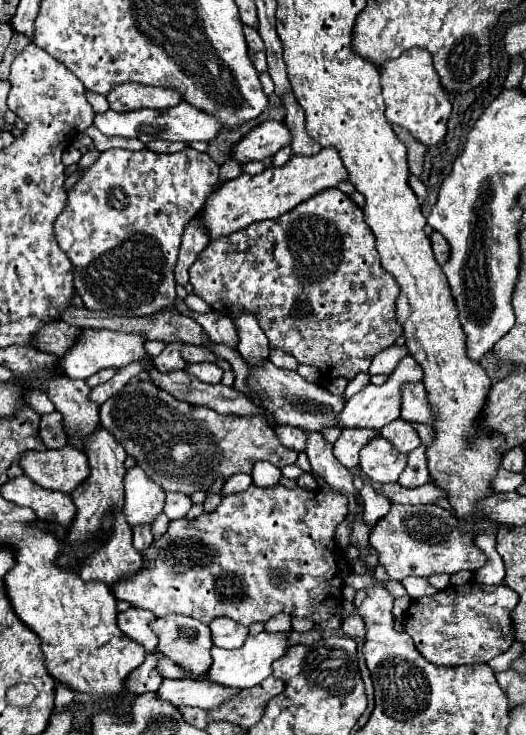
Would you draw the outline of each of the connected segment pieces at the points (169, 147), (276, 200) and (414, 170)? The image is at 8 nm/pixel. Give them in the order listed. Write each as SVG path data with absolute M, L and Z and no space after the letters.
M150 141L150 143L146 143L146 149L156 151L156 153L178 153L186 147L188 147L186 143L172 143L172 141Z
M324 147L316 155L292 155L290 161L282 167L266 167L258 175L242 173L236 179L226 181L218 191L214 191L204 205L204 227L208 229L210 239L230 235L248 227L250 223L276 219L286 211L294 209L298 203L316 195L318 191L338 187L340 181L348 179L348 171L342 165L342 159L334 147Z
M394 127L394 131L400 137L400 141L404 141L406 149L408 149L408 167L410 167L410 173L412 175L420 175L422 173L422 165L424 165L426 147L420 141L416 141L414 137L410 137L410 133L406 133L406 129Z

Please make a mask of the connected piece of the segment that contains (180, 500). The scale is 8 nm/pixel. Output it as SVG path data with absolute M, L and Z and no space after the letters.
M168 493L166 503L164 503L164 513L168 519L178 519L184 517L192 507L192 499L186 493Z

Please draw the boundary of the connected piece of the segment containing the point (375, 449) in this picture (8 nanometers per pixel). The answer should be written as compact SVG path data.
M378 435L370 445L362 447L360 469L376 483L396 483L408 461L406 453L398 453L388 441Z

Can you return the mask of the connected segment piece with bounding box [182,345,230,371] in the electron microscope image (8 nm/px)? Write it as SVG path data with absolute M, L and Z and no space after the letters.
M184 345L184 347L182 347L182 357L184 357L188 363L202 363L202 361L210 361L210 363L220 365L224 371L228 371L228 369L230 369L230 363L228 363L228 361L224 361L224 359L216 357L216 355L214 355L210 349L206 349L206 347Z

